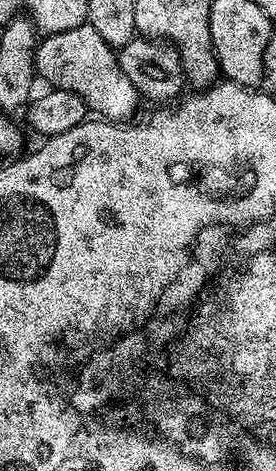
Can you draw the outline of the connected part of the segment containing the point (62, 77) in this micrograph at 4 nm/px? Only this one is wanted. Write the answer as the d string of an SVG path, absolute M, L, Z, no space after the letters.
M84 22L73 30L61 30L44 35L35 50L35 71L48 80L51 88L69 90L86 102L92 113L104 120L127 122L136 115L135 107L141 104L141 97L133 86L129 74L121 70L116 49Z

